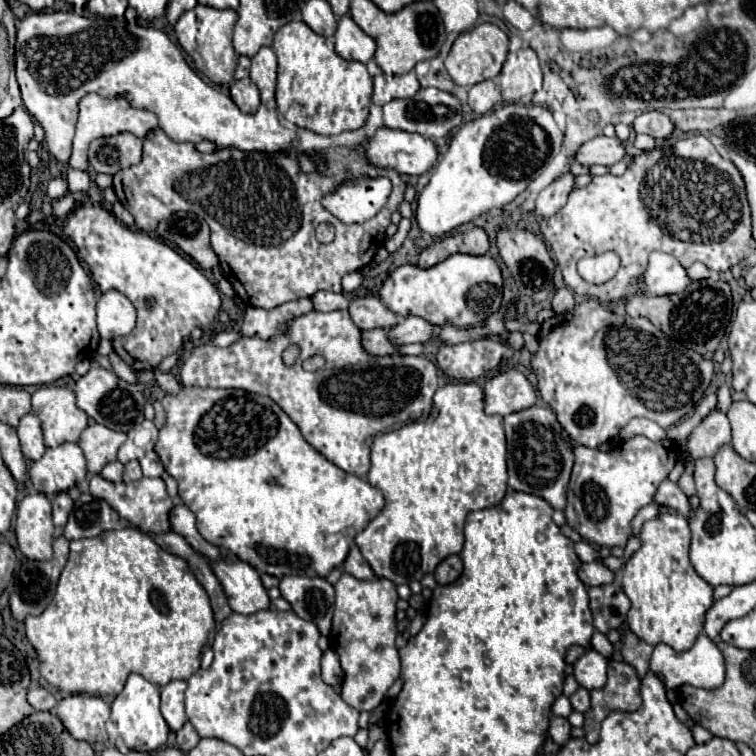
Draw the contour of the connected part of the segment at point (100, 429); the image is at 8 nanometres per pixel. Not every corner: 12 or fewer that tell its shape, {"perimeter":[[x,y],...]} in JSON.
{"perimeter":[[90,423],[78,443],[88,471],[100,473],[126,433]]}

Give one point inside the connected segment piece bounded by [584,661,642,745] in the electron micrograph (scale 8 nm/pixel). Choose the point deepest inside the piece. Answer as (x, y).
(622, 692)

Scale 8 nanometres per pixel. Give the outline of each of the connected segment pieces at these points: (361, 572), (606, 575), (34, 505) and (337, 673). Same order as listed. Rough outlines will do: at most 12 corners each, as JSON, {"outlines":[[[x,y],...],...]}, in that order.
{"outlines":[[[352,545],[342,569],[356,579],[376,579],[372,567]],[[602,561],[582,563],[578,577],[586,587],[614,581]],[[46,495],[18,503],[16,541],[26,559],[52,559]],[[324,651],[322,681],[338,687],[344,679],[338,655]]]}

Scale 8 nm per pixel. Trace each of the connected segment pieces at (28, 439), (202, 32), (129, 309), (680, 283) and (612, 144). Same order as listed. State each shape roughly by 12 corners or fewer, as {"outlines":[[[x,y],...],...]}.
{"outlines":[[[24,415],[18,425],[22,453],[38,461],[44,451],[40,419]],[[196,5],[176,39],[212,83],[234,79],[234,9]],[[114,289],[98,297],[100,337],[128,335],[134,305]],[[652,253],[642,293],[684,291],[686,269],[666,253]],[[598,135],[574,153],[574,161],[614,165],[626,155],[616,137]]]}

